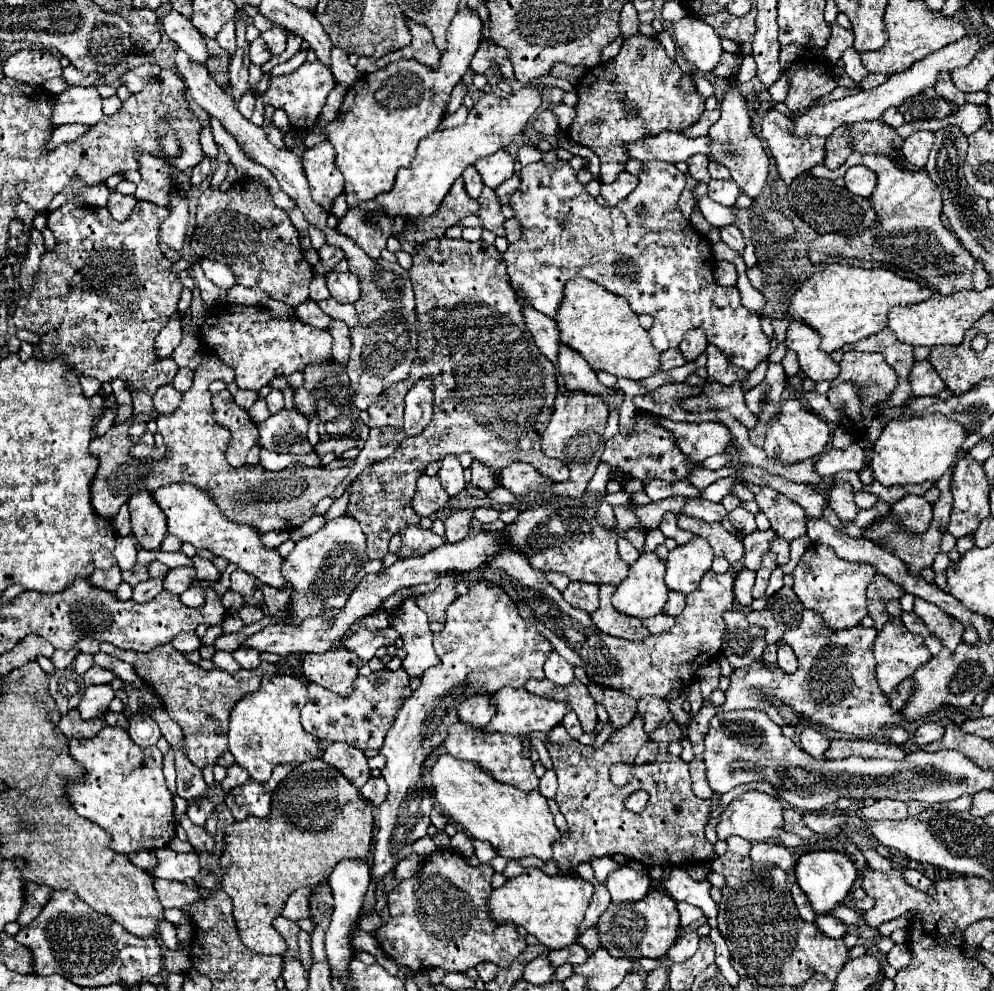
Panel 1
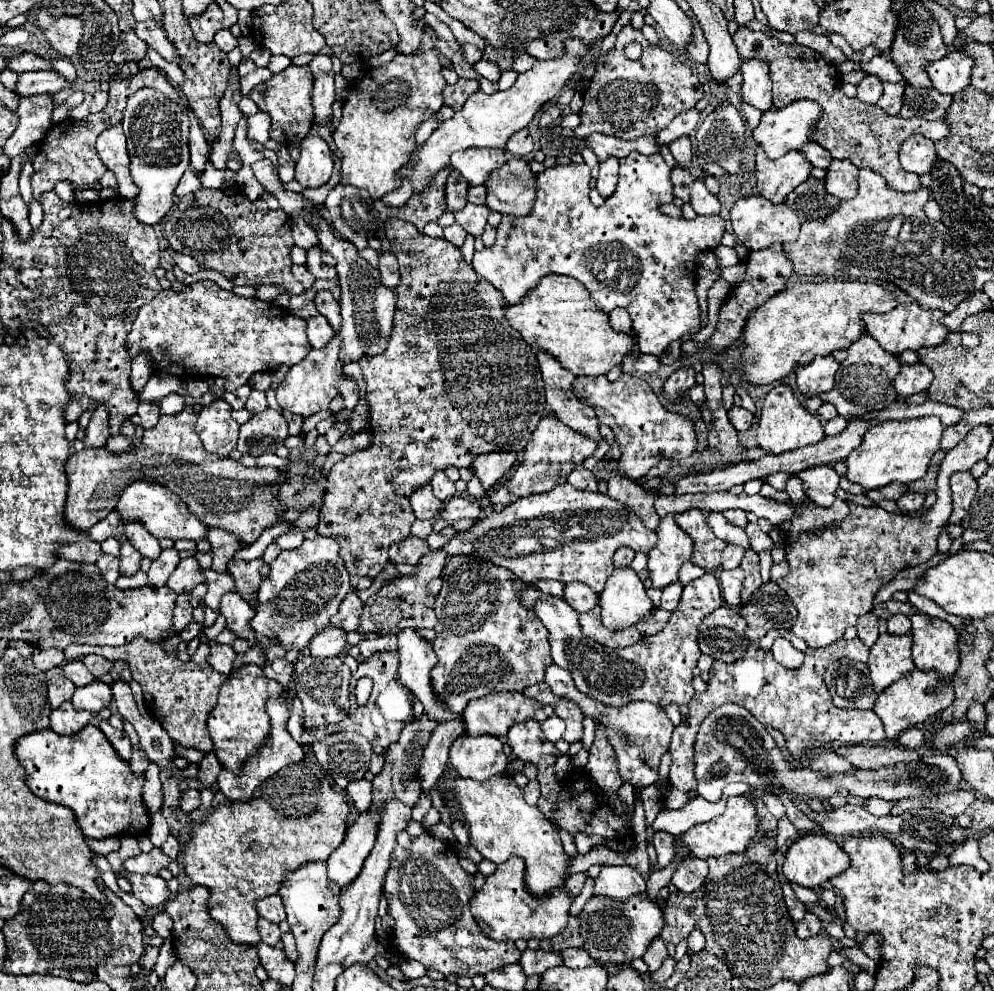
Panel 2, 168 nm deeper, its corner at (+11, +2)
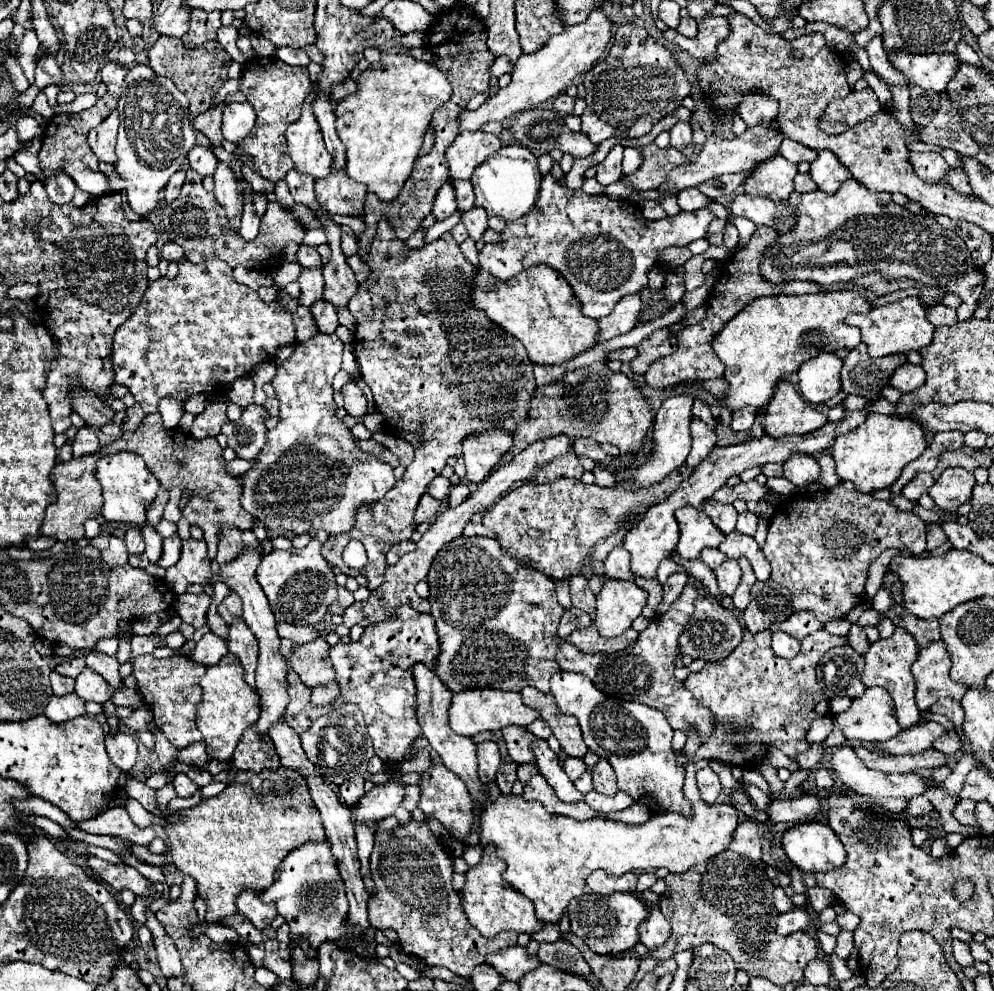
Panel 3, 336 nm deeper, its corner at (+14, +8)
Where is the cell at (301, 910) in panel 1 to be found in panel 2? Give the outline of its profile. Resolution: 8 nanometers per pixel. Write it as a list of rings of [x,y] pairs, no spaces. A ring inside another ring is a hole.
[[[277,894],[257,900],[257,902],[255,902],[255,908],[257,908],[257,914],[259,914],[261,918],[267,918],[267,920],[273,922],[273,924],[283,922],[283,918],[285,918],[283,902],[281,902],[281,898],[279,898]]]

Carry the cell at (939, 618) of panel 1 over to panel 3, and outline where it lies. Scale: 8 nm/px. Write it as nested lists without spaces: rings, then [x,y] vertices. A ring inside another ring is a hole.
[[[936,640],[936,642],[918,650],[918,656],[912,664],[912,674],[916,678],[916,704],[918,704],[920,710],[928,710],[938,698],[950,696],[954,700],[960,700],[964,696],[964,692],[968,688],[964,688],[962,684],[952,682],[950,676],[948,676],[948,670],[950,670],[950,656],[948,656],[942,640]]]

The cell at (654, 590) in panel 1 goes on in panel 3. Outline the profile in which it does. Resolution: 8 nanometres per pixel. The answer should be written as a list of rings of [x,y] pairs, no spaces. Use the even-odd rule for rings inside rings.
[[[606,578],[604,584],[602,584],[602,590],[596,594],[598,606],[596,606],[596,612],[594,612],[594,624],[600,632],[600,636],[612,638],[612,636],[618,636],[624,630],[628,630],[630,624],[634,622],[634,618],[640,614],[646,600],[648,600],[648,594],[640,586],[636,586],[634,582]]]

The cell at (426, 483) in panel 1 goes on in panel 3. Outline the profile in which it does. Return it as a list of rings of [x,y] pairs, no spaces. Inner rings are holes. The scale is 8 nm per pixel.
[[[426,492],[426,494],[420,498],[418,508],[416,508],[416,516],[414,516],[416,524],[432,520],[432,518],[434,518],[434,514],[436,514],[436,510],[438,510],[438,506],[440,506],[440,502],[438,502],[436,498],[432,498],[432,496]]]

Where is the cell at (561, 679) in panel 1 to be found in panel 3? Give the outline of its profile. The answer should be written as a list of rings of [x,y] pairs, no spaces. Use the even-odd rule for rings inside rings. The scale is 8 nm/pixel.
[[[564,670],[552,676],[550,692],[556,698],[560,712],[578,718],[586,746],[594,750],[598,756],[610,760],[620,790],[628,792],[638,804],[648,806],[656,814],[662,812],[680,812],[684,816],[690,814],[688,802],[682,796],[684,772],[676,766],[672,754],[674,730],[668,724],[664,712],[640,702],[624,702],[606,696],[586,676]]]

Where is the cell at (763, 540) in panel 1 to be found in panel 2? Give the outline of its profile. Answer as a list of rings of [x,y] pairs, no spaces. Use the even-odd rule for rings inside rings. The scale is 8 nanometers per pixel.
[[[727,546],[727,548],[721,552],[721,568],[725,568],[725,570],[737,568],[737,566],[741,564],[743,554],[745,554],[745,550],[739,550],[737,546]]]

